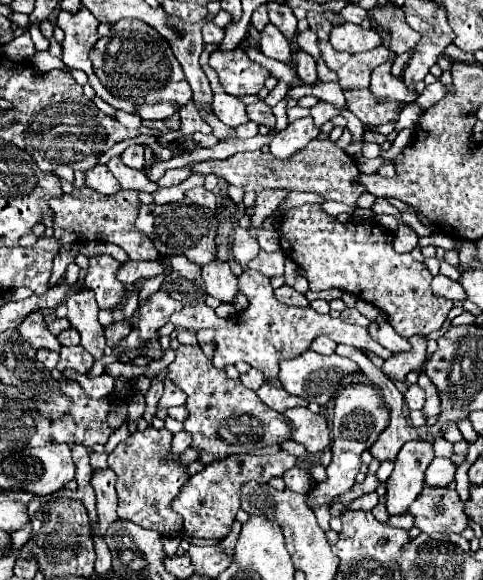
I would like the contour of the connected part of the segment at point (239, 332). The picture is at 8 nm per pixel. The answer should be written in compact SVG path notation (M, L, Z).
M245 269L239 275L239 289L241 289L243 295L247 295L249 307L241 313L235 313L233 317L221 319L221 317L215 315L213 309L209 309L203 303L203 305L183 307L181 311L173 313L171 319L169 319L177 329L185 327L189 331L191 329L195 331L195 329L209 327L209 329L215 331L215 359L213 359L213 365L217 369L225 369L227 365L235 365L237 361L245 361L251 367L259 369L267 381L277 379L281 359L293 359L293 357L305 353L309 349L311 341L317 335L329 335L335 343L353 345L357 349L371 349L373 353L381 355L383 359L393 355L391 351L381 347L375 339L371 339L371 335L367 333L365 327L349 325L349 323L343 323L341 319L333 319L329 315L319 315L317 311L313 311L313 307L289 307L289 305L277 301L277 297L273 295L269 277L261 275L259 271Z

